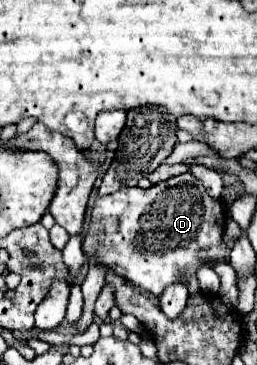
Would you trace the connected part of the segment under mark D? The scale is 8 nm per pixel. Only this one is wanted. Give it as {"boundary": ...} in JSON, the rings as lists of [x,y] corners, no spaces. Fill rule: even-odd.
{"boundary":[[[181,173],[167,181],[155,183],[149,189],[123,187],[111,195],[99,195],[91,211],[89,231],[83,239],[83,253],[99,259],[107,269],[119,273],[119,277],[127,279],[135,287],[159,297],[169,285],[185,283],[185,279],[195,275],[201,265],[223,261],[227,257],[227,245],[223,243],[225,219],[225,205],[219,199],[209,197],[203,183],[191,173]],[[99,241],[103,243],[101,249],[97,249]],[[201,251],[205,251],[205,259],[199,259]]]}

